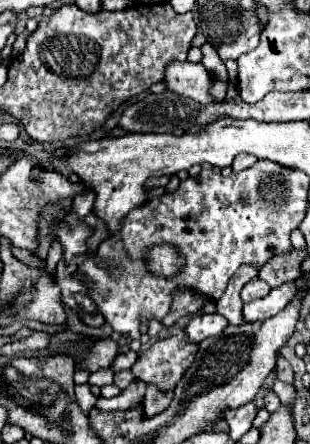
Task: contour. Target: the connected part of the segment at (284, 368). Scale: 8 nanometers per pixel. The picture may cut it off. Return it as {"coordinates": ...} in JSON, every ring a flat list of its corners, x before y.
{"coordinates":[[282,356,278,358,278,364,276,364,276,374,278,374,278,380,280,380,280,382,294,386,294,370,292,370,292,366,288,364,288,360,284,360]]}

